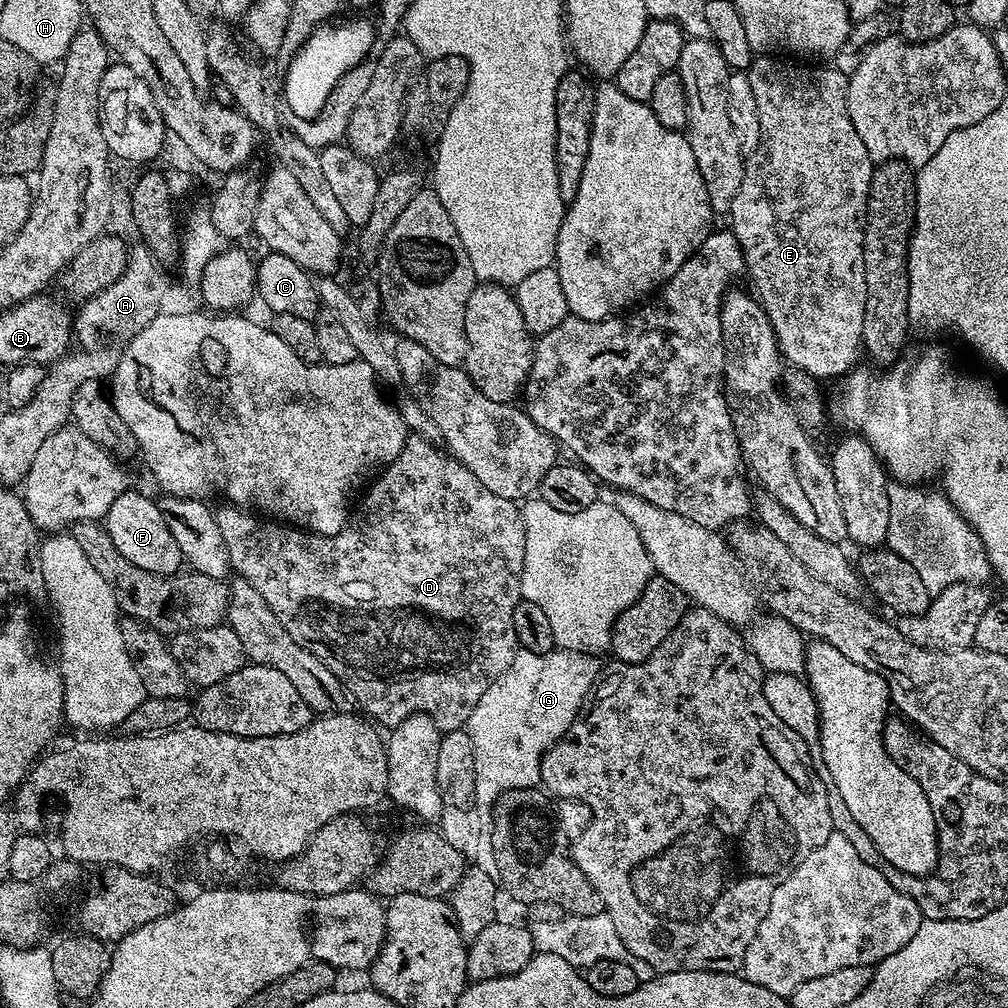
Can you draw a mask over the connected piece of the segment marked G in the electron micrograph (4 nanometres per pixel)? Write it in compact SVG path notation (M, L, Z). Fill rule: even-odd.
M555 648L550 653L530 653L523 650L517 651L516 657L506 668L506 672L499 676L486 690L486 693L479 699L478 704L474 708L474 713L468 719L466 725L467 732L472 742L472 750L474 754L474 808L480 809L484 804L491 807L496 804L498 797L508 789L524 789L535 788L541 785L541 758L556 744L557 740L564 735L564 731L572 725L574 718L580 713L580 708L584 705L584 699L588 697L588 693L593 684L596 682L596 677L600 675L602 668L598 663L597 657L591 652L575 652L574 650L566 650L565 648Z

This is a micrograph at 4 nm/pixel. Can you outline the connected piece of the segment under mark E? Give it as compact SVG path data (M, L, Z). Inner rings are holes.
M760 54L753 59L752 64L746 70L758 106L760 141L755 150L747 153L742 186L738 186L738 194L734 194L732 203L730 230L738 238L744 255L747 279L752 279L753 289L751 288L751 291L764 308L766 318L776 335L776 344L780 348L781 357L791 367L806 370L806 374L815 376L821 382L827 382L831 376L836 376L835 378L847 376L857 365L856 358L862 354L860 335L866 314L866 282L864 281L862 250L864 249L864 227L866 226L866 202L874 162L870 154L866 154L866 146L862 146L862 138L858 138L858 130L854 130L854 122L850 122L848 77L843 76L835 66L820 67L824 66L813 66L808 62L793 62L791 59L777 58L772 54Z

